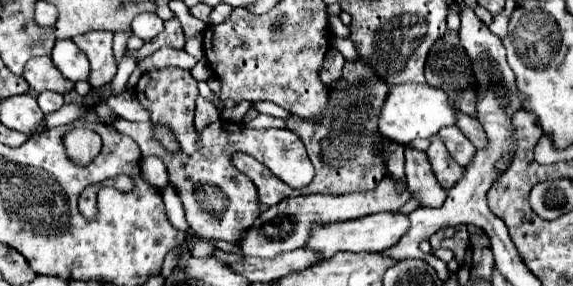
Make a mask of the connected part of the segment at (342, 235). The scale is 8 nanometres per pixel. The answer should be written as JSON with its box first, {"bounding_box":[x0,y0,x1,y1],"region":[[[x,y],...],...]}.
{"bounding_box":[305,213,409,257],"region":[[[375,213],[367,217],[359,217],[355,221],[339,221],[331,225],[313,225],[311,237],[307,239],[305,247],[317,251],[321,257],[333,257],[339,251],[351,251],[351,253],[377,253],[383,249],[389,249],[395,245],[409,229],[407,215],[401,213]]]}

